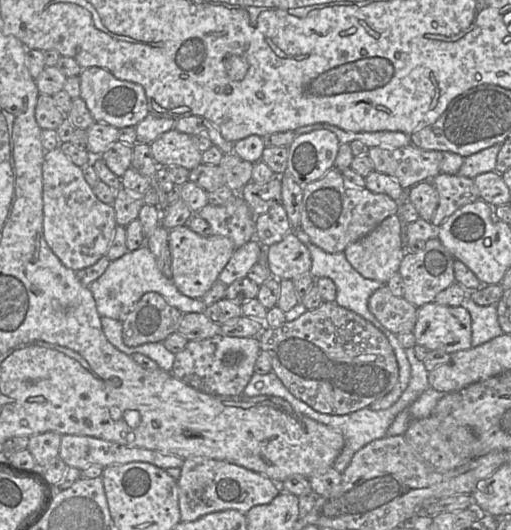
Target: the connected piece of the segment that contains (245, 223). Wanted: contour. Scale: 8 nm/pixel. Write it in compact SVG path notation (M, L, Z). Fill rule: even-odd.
M233 194L223 205L208 203L197 214L210 224L212 235L230 238L236 248L255 239L256 216L240 194Z

